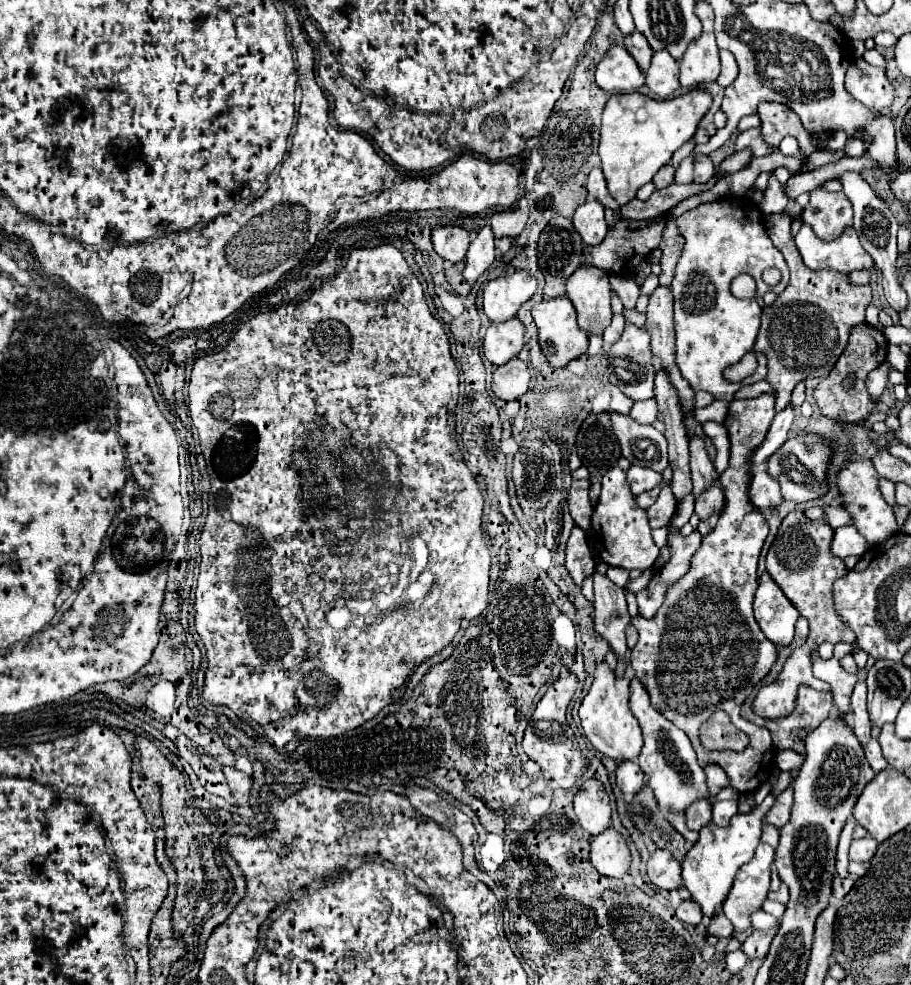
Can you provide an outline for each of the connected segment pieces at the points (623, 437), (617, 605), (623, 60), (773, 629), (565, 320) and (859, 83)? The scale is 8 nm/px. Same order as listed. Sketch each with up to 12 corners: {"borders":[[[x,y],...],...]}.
{"borders":[[[611,413],[621,453],[663,473],[667,441],[651,425]],[[595,571],[595,629],[619,659],[631,623],[623,589]],[[613,45],[595,81],[609,93],[629,93],[645,75],[625,47]],[[769,573],[759,579],[753,609],[777,647],[793,639],[799,611]],[[567,297],[533,307],[541,351],[555,369],[587,351]],[[863,59],[849,65],[845,89],[883,111],[895,99],[885,69]]]}

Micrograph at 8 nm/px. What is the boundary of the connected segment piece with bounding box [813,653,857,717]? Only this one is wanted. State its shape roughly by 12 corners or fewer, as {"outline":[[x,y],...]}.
{"outline":[[813,653],[813,675],[831,685],[835,711],[849,711],[857,675]]}

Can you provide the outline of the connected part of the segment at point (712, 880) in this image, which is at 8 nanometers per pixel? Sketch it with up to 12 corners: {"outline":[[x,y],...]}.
{"outline":[[771,791],[755,811],[713,821],[681,861],[683,883],[715,915],[753,859]]}

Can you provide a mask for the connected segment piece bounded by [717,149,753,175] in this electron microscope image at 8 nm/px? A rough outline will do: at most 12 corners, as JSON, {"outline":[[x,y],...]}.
{"outline":[[751,149],[733,153],[717,169],[719,175],[731,175],[751,163]]}

